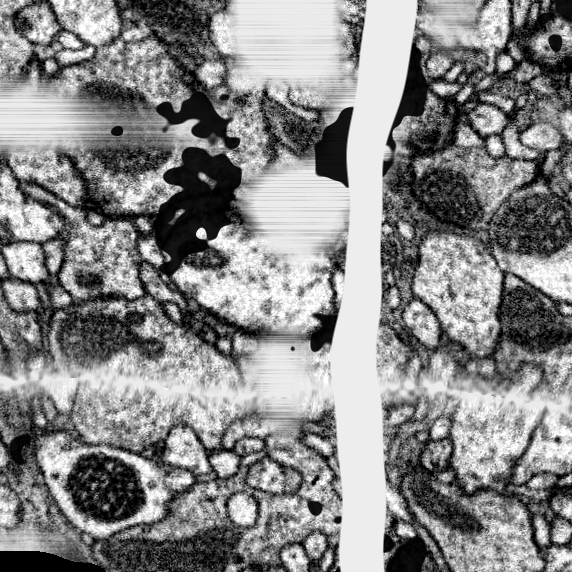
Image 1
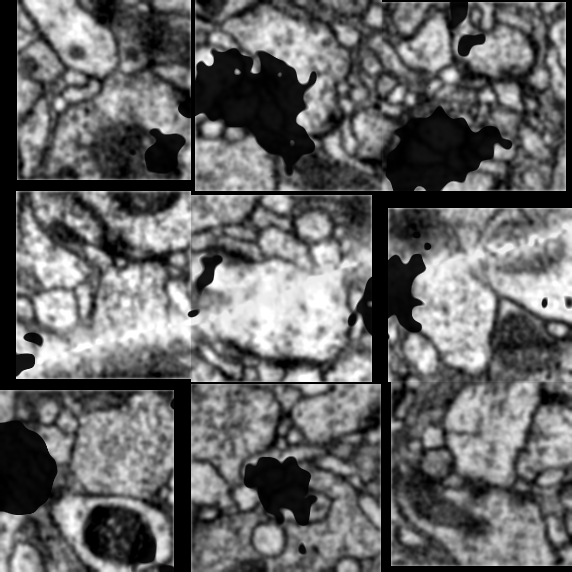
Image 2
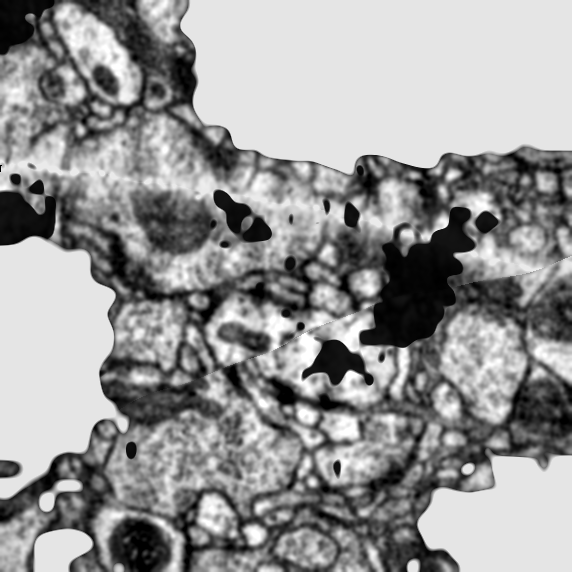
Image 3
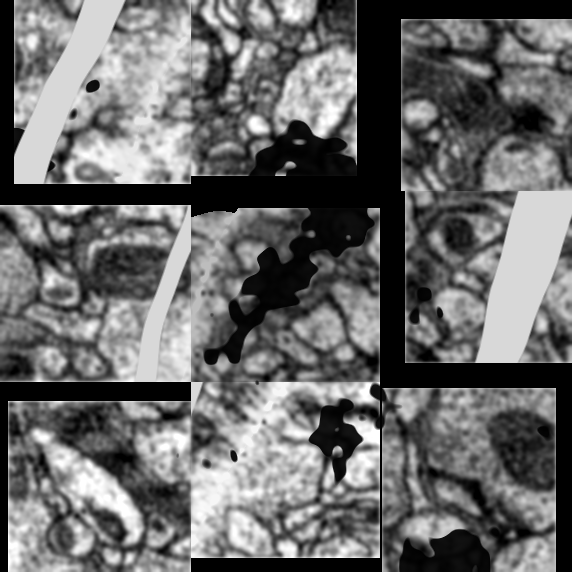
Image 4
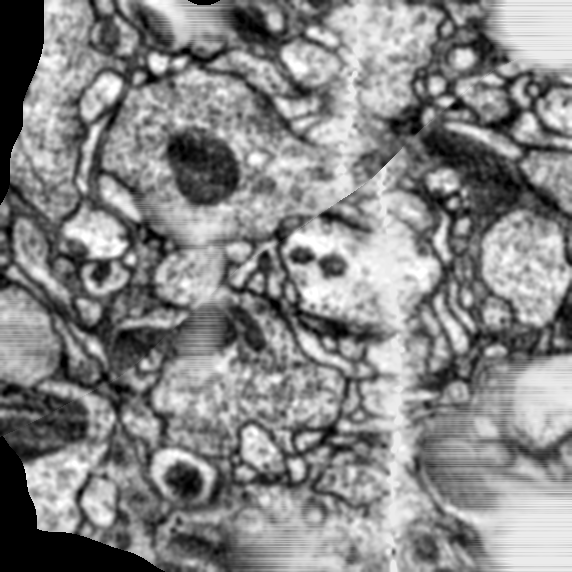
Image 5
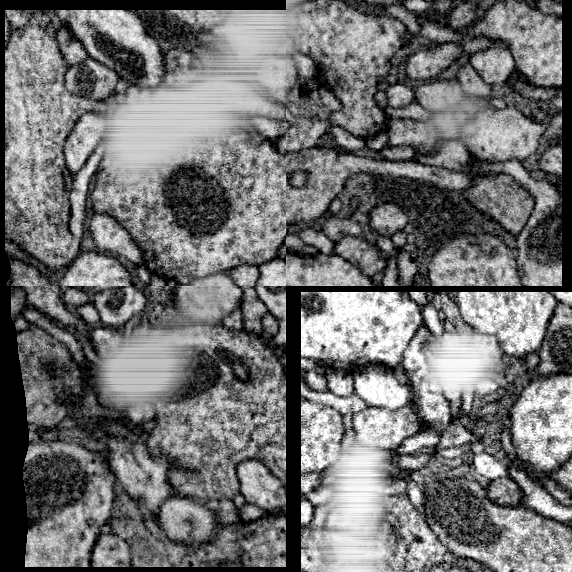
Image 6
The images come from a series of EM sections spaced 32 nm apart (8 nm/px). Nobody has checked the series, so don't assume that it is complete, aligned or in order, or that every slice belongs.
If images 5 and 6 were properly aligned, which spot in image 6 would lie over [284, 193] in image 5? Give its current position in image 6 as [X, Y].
[279, 212]

